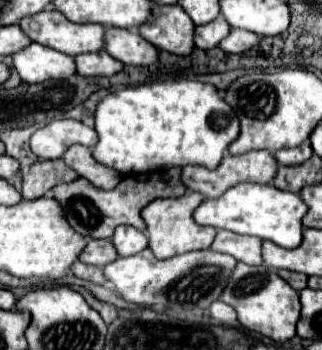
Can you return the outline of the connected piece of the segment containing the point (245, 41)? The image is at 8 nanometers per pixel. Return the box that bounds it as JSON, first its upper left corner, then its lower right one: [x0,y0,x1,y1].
[219,30,261,54]

